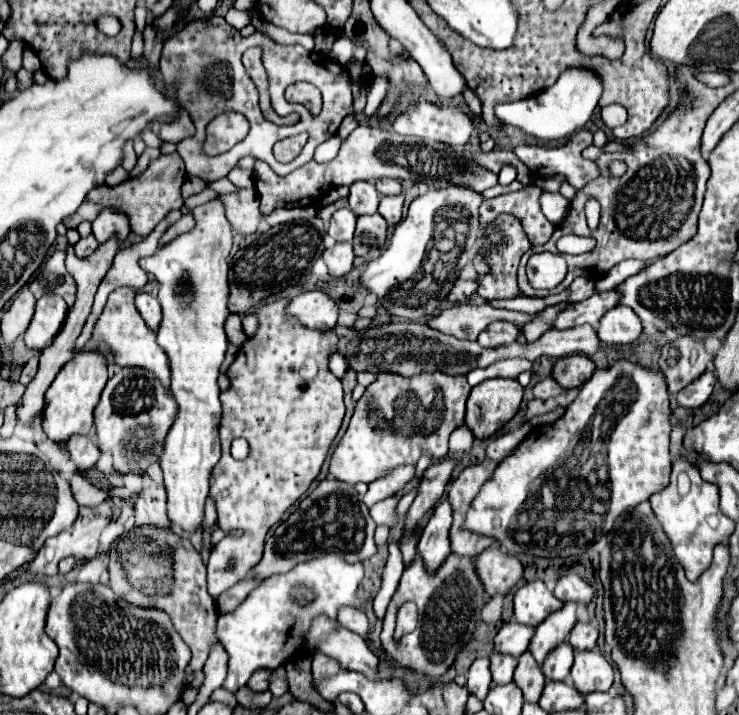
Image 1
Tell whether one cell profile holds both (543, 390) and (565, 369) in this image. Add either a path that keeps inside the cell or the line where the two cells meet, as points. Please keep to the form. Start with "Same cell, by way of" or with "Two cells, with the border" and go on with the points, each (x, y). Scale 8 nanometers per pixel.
Two cells, with the border (551, 377), (554, 378), (554, 380), (556, 380), (556, 382), (560, 384), (560, 386), (569, 389)

